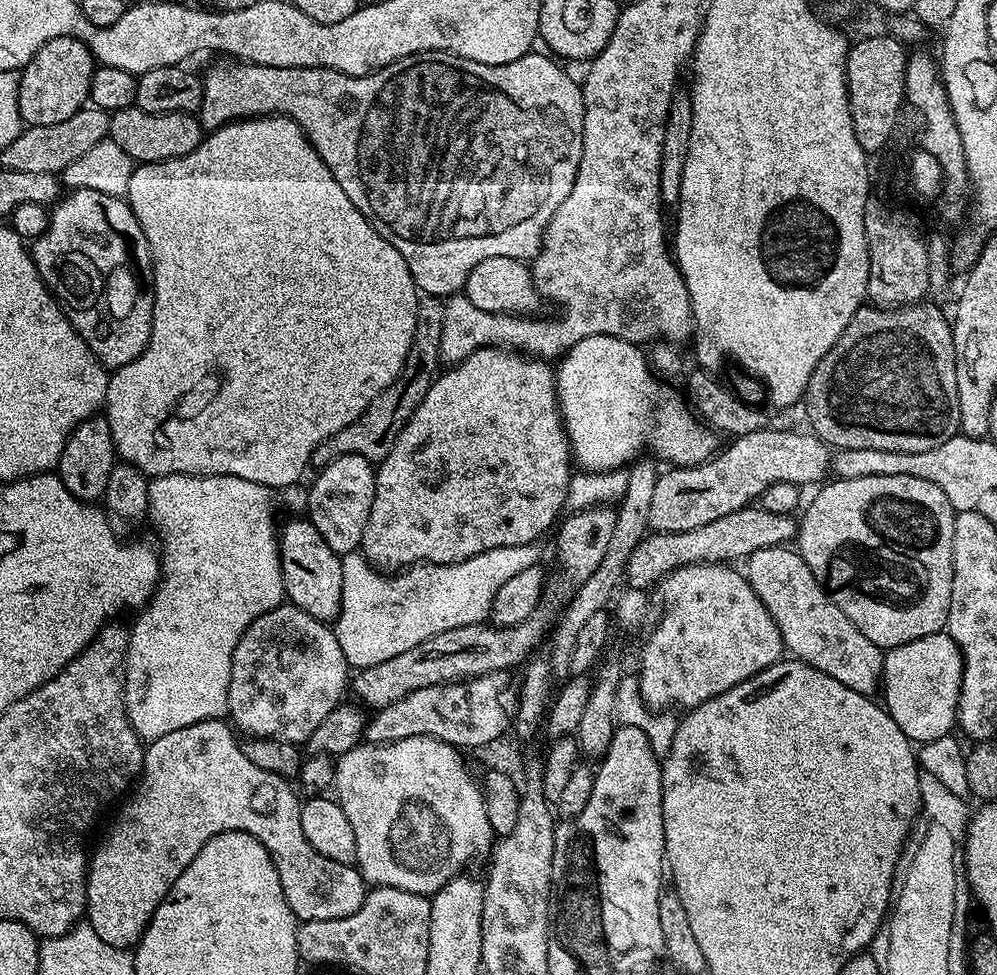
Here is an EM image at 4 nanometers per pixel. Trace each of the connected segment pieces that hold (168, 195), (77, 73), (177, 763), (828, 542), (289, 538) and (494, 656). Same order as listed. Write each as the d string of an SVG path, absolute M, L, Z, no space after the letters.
M258 116L224 124L221 128L209 131L200 147L182 158L133 167L126 199L128 205L132 207L134 218L138 218L138 222L142 226L142 234L146 234L146 242L150 246L152 255L152 333L146 350L142 350L142 354L138 354L138 358L134 358L134 362L126 362L126 366L115 369L108 378L108 389L102 412L112 431L117 457L123 463L131 464L149 478L169 476L175 472L188 472L189 470L216 470L219 469L216 468L219 464L233 464L236 467L233 468L235 475L246 478L246 482L258 482L273 490L283 490L299 485L301 483L300 475L312 464L312 455L316 447L322 442L326 442L326 438L338 434L338 430L350 426L350 422L357 420L400 377L400 372L404 369L408 351L412 348L418 299L418 289L410 274L410 266L406 266L406 258L402 258L402 254L398 254L398 250L394 250L394 246L390 246L390 242L386 242L386 238L382 238L382 234L378 234L378 230L374 230L374 226L360 213L358 206L354 206L354 202L350 202L350 198L346 198L346 190L342 190L342 186L338 186L338 178L334 178L334 174L330 174L326 162L314 150L308 136L298 126L298 122L294 122L288 116Z
M63 36L46 42L20 72L18 110L21 121L28 126L54 126L54 122L66 122L70 114L89 103L93 67L92 51L81 40Z
M223 719L194 722L194 726L182 726L182 730L173 730L170 734L162 734L162 738L151 741L145 747L144 768L140 771L130 795L119 805L119 808L121 808L120 813L116 816L116 825L109 830L108 837L97 846L96 852L94 848L88 862L86 922L94 929L98 937L102 938L102 941L109 943L110 946L129 950L135 949L136 943L148 929L150 918L154 918L154 910L158 910L158 906L166 898L166 894L170 894L170 890L174 886L174 882L178 882L182 870L186 870L186 866L190 866L190 862L194 862L198 850L202 850L202 846L207 840L223 832L245 832L254 838L258 838L258 842L262 842L262 846L266 846L266 850L274 862L274 870L278 870L278 882L282 882L282 894L286 898L286 902L296 916L297 921L350 918L350 914L354 914L354 910L358 910L358 906L362 906L366 895L366 881L360 875L359 867L343 864L342 862L334 862L334 858L326 858L322 854L318 854L318 850L314 850L314 846L310 846L310 842L306 842L306 834L302 834L302 814L300 813L302 800L301 797L296 797L297 789L295 787L292 789L288 785L291 783L285 777L274 774L270 770L262 770L262 766L254 766L254 762L250 762L250 758L246 758L243 743L239 739L236 741L237 733L234 731L233 725L228 722L224 723Z
M886 474L885 476L871 476L870 478L850 478L841 480L839 478L831 481L833 484L825 483L819 489L820 493L813 498L803 509L804 517L798 520L798 551L800 556L810 566L814 578L822 585L828 597L874 642L881 650L897 648L903 644L914 642L918 638L926 638L935 632L945 631L948 622L948 611L950 610L950 594L954 586L954 522L956 521L956 509L953 508L950 498L934 486L934 482L926 482L926 478L910 478L906 474Z
M292 518L278 532L280 565L284 575L284 595L295 607L325 622L335 621L342 606L341 553L330 550L307 518Z
M597 506L594 508L582 508L569 511L567 515L559 521L555 532L557 531L556 560L560 563L560 577L558 577L557 580L549 579L547 581L545 593L540 604L534 610L534 614L530 614L530 618L526 618L526 622L522 622L519 626L506 626L505 628L497 628L496 625L491 622L481 622L479 624L471 624L470 626L458 626L454 630L439 632L436 636L431 636L426 642L422 642L418 646L413 646L411 650L405 650L403 654L397 654L395 658L386 658L386 662L378 662L378 666L359 669L350 680L350 692L351 694L353 692L353 694L357 696L353 697L355 697L365 709L379 710L390 706L394 702L398 702L398 698L406 698L406 694L414 694L414 690L422 690L426 686L455 684L457 682L471 680L472 677L481 676L482 674L512 670L515 664L518 666L524 661L527 661L529 657L535 653L532 651L534 651L543 640L543 644L545 643L546 633L549 631L550 625L553 623L561 606L571 599L579 587L582 586L582 584L594 574L594 570L601 565L602 558L606 555L606 546L609 545L610 536L614 531L615 520L616 513L611 507Z

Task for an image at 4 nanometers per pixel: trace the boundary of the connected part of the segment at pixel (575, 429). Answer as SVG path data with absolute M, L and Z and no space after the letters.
M591 336L590 338L582 338L571 350L563 353L559 357L558 363L555 365L554 371L556 374L556 397L560 403L560 417L564 419L564 433L568 436L568 447L572 449L575 463L581 469L590 472L613 472L616 468L624 468L631 465L645 451L643 450L644 447L649 448L647 451L657 461L663 462L665 460L665 465L678 468L692 468L695 464L701 464L712 459L721 447L721 437L713 429L709 428L703 420L697 417L696 413L686 403L685 397L681 393L679 396L674 389L665 388L664 385L660 384L660 381L662 381L661 377L654 371L649 357L641 345L631 344L622 338L614 338L613 336Z

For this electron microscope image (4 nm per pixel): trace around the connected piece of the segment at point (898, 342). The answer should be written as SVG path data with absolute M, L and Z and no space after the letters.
M929 302L905 308L862 306L853 315L835 346L810 374L802 408L808 411L811 431L833 449L934 450L960 432L956 351L949 317Z

